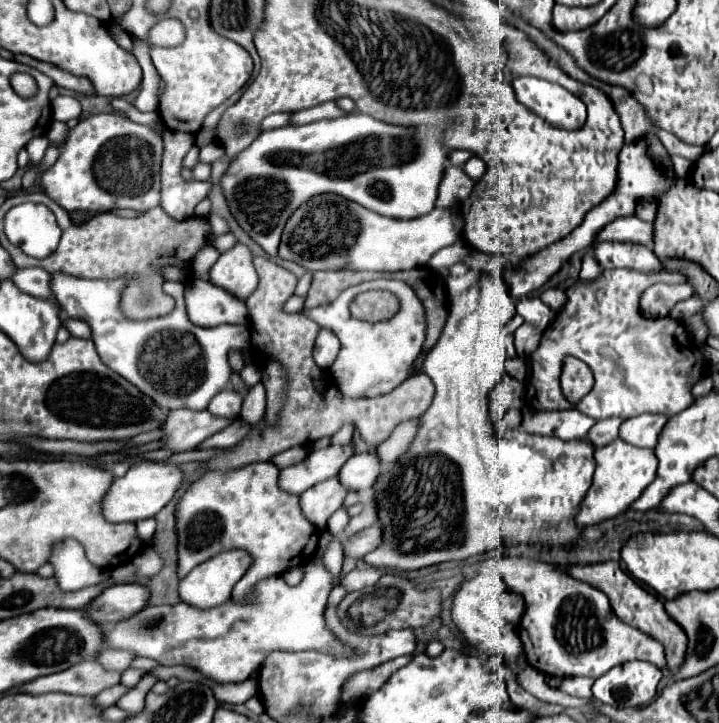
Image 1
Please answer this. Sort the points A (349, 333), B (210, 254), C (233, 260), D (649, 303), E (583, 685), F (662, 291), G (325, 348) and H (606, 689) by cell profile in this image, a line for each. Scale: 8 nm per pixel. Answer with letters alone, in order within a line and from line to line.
A
B
C
D F
E
G
H

